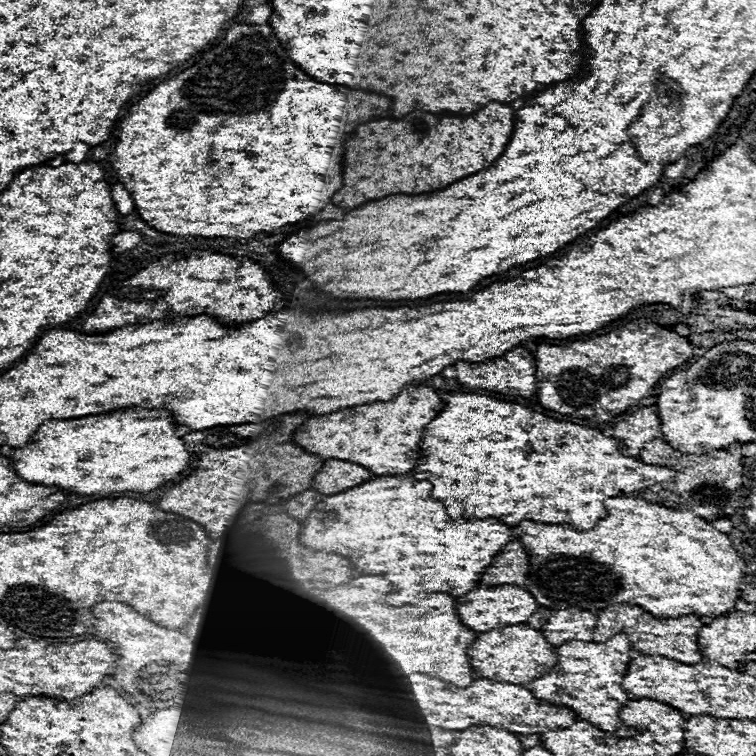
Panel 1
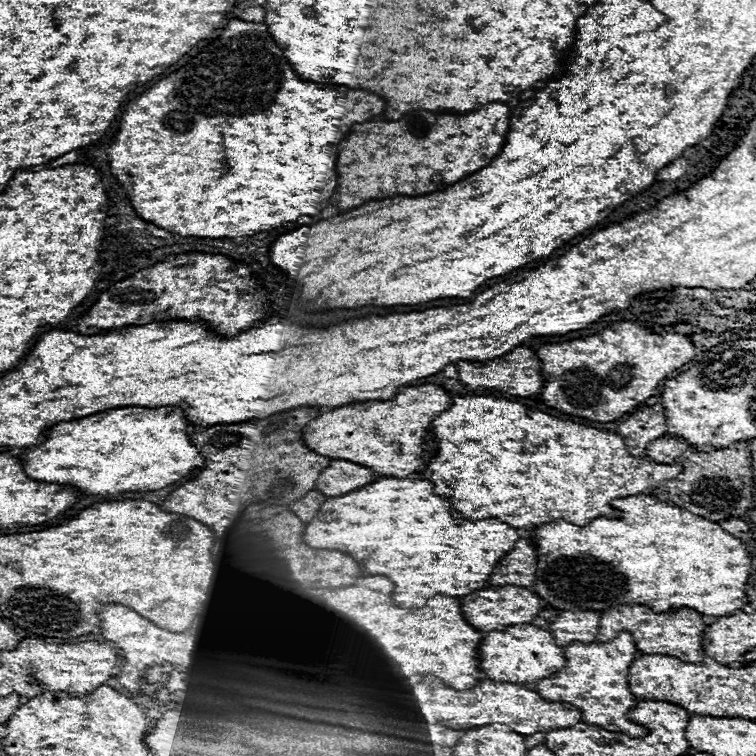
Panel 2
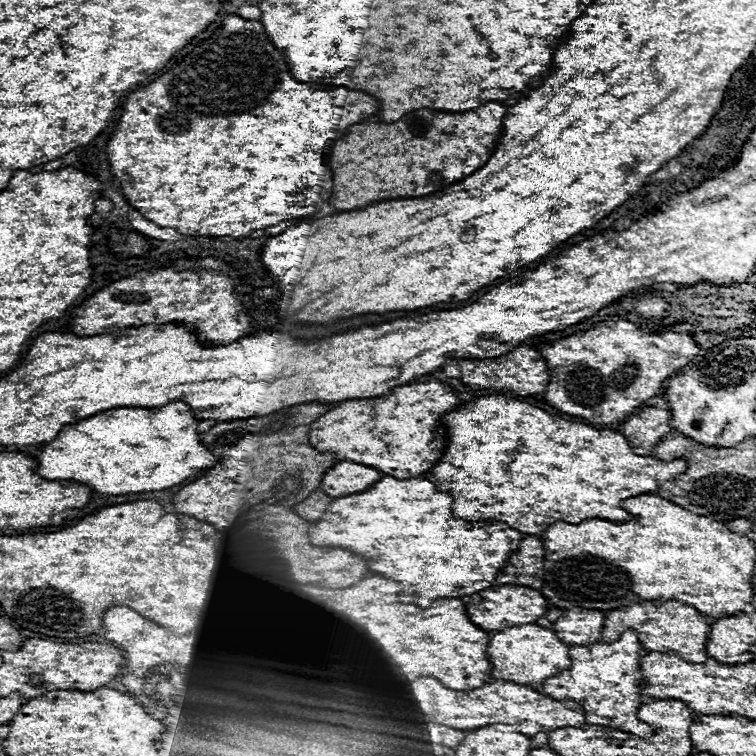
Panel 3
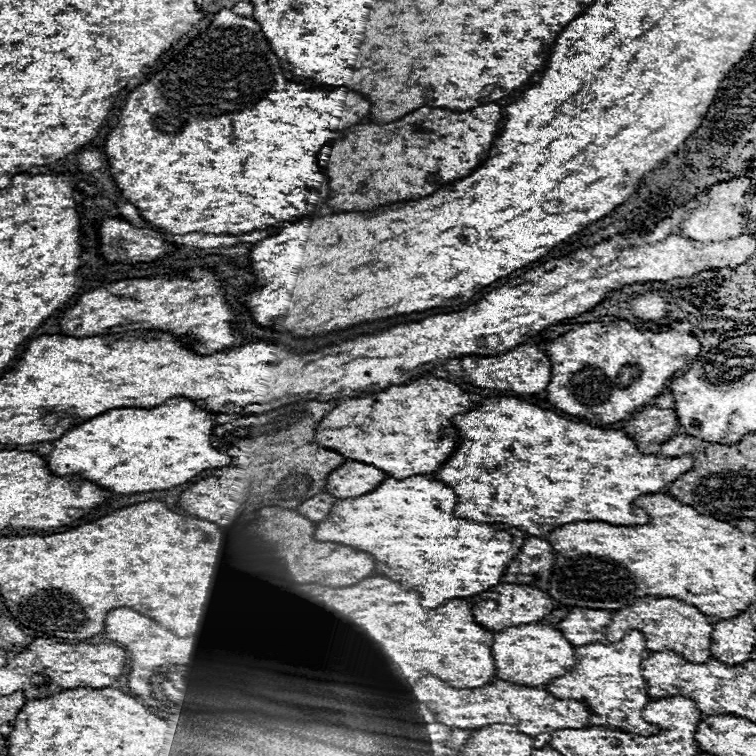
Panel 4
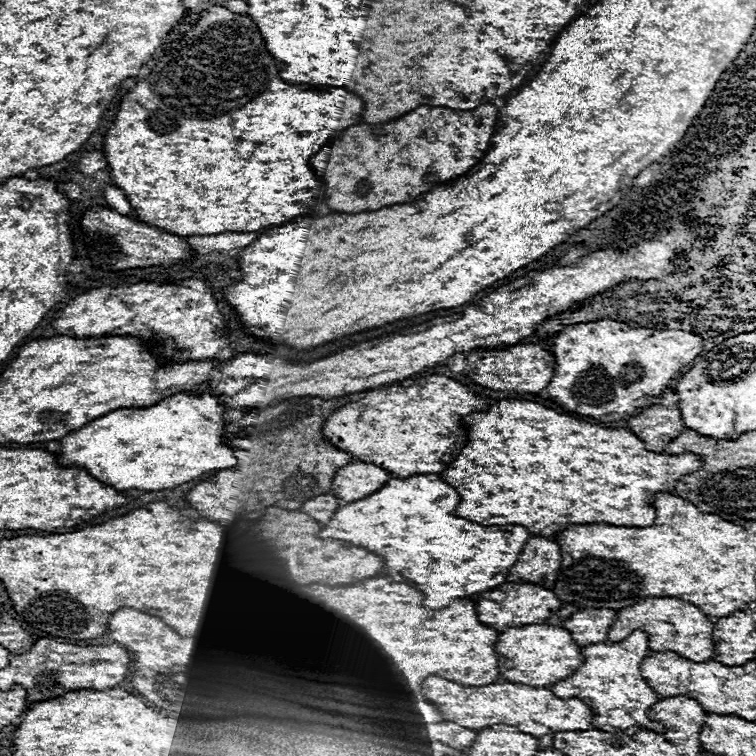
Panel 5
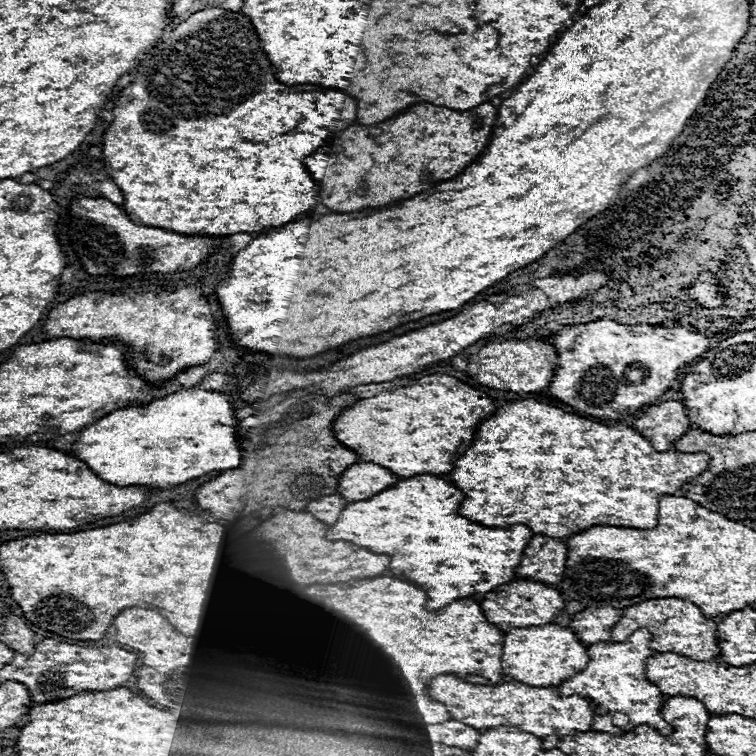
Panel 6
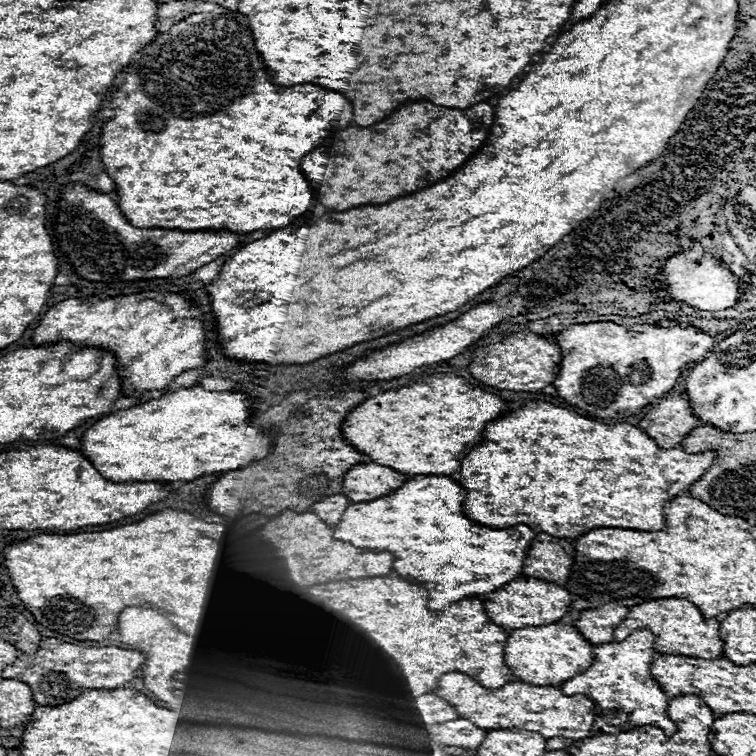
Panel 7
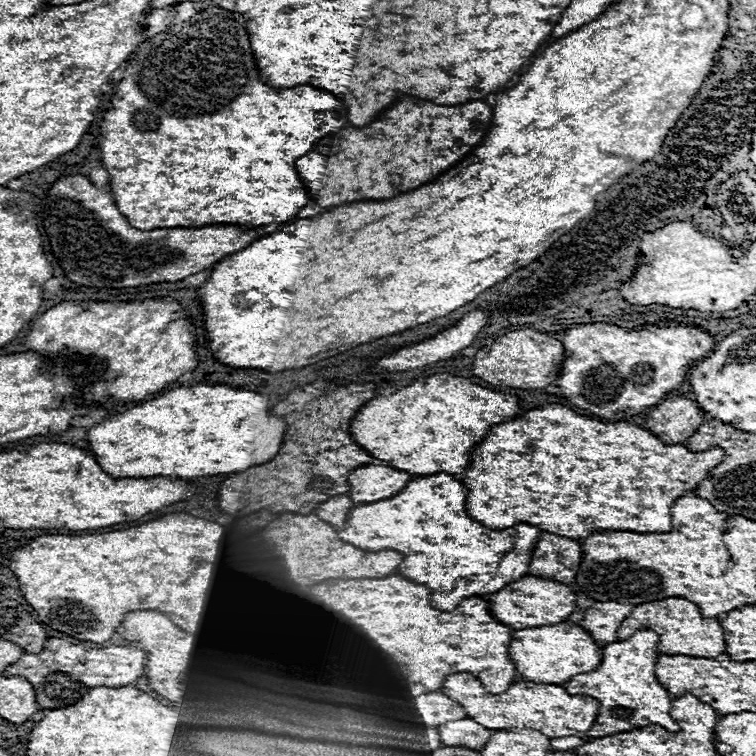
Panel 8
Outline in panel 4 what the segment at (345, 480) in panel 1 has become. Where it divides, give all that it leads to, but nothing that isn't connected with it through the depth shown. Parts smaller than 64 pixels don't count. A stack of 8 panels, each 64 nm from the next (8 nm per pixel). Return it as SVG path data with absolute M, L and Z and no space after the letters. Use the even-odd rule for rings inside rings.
M348 460L346 464L330 472L326 492L334 498L358 498L378 488L378 484L382 484L386 476L386 472L378 470L372 464Z

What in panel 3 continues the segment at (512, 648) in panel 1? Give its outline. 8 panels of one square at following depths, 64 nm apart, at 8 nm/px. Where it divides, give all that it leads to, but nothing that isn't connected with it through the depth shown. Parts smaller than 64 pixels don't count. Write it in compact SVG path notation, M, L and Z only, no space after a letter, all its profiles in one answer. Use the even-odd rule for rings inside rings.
M538 624L510 626L502 632L490 634L490 644L486 652L492 664L492 678L510 680L514 684L526 686L540 686L544 680L556 676L558 672L564 672L572 664L568 646L556 636L554 630L542 628Z

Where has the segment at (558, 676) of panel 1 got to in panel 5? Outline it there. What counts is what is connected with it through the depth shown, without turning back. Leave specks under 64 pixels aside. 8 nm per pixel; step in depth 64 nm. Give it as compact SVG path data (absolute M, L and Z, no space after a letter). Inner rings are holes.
M634 630L628 638L622 642L604 642L604 644L590 644L582 648L582 654L586 656L586 662L582 668L578 668L572 676L566 680L556 682L552 692L556 696L578 696L580 700L586 700L590 704L594 716L604 716L608 719L609 725L624 730L631 726L630 730L624 730L626 734L636 732L636 728L648 728L658 734L664 734L666 728L658 720L648 718L648 710L660 700L660 696L648 686L648 682L642 678L640 664L644 662L648 652L648 636L642 630Z

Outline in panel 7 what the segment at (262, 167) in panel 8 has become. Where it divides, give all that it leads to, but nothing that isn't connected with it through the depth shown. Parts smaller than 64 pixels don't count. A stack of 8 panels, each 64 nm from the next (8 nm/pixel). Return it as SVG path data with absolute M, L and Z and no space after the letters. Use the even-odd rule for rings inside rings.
M216 8L212 12L192 14L186 20L174 24L170 30L154 36L152 44L146 44L130 64L126 72L126 82L112 96L114 116L102 128L100 154L108 176L114 180L118 192L118 206L126 220L136 228L172 228L172 230L232 230L238 234L248 234L254 230L274 230L288 226L294 218L312 210L316 204L314 192L300 170L300 158L312 152L322 138L332 132L344 130L352 124L352 104L338 92L314 84L300 84L293 87L274 86L262 64L262 58L254 46L254 38L244 14L228 8Z

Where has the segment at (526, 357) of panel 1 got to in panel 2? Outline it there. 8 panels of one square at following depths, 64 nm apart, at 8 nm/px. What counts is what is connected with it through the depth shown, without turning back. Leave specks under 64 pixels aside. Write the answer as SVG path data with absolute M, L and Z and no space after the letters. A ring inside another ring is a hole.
M516 346L512 352L508 352L506 356L494 358L494 360L484 360L484 362L468 362L468 360L458 360L458 380L464 382L470 390L478 390L478 386L482 388L492 388L498 392L506 392L512 396L532 396L532 394L540 394L544 378L542 378L542 362L538 360L536 352L524 346Z

